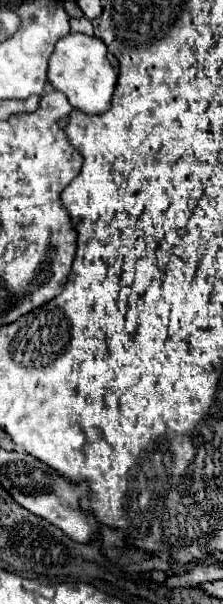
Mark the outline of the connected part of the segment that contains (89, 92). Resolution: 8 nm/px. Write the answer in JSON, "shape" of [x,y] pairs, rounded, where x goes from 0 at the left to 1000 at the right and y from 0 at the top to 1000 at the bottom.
{"shape":[[[309,53],[247,73],[247,86],[220,96],[220,136],[247,149],[283,152],[327,179],[354,179],[390,189],[444,189],[489,179],[498,156],[525,136],[525,96],[480,83],[471,70],[435,60],[390,60],[363,53]]]}

